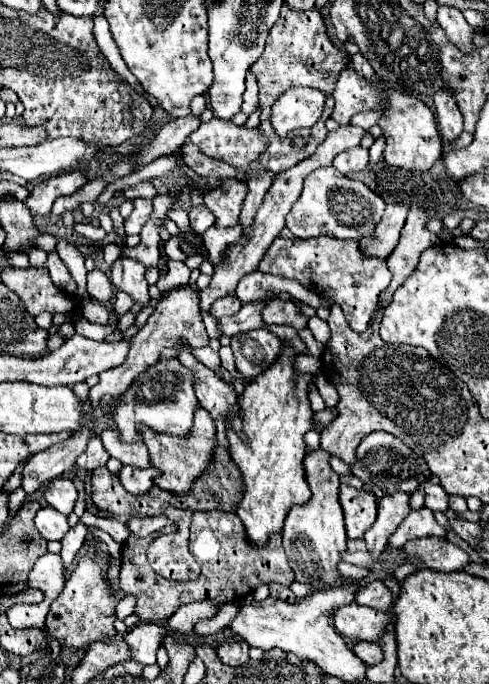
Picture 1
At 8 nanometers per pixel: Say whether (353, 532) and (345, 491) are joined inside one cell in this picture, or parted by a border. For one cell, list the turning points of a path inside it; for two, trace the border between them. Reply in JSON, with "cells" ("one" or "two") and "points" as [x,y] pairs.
{"cells":"one","points":[[345,503]]}

